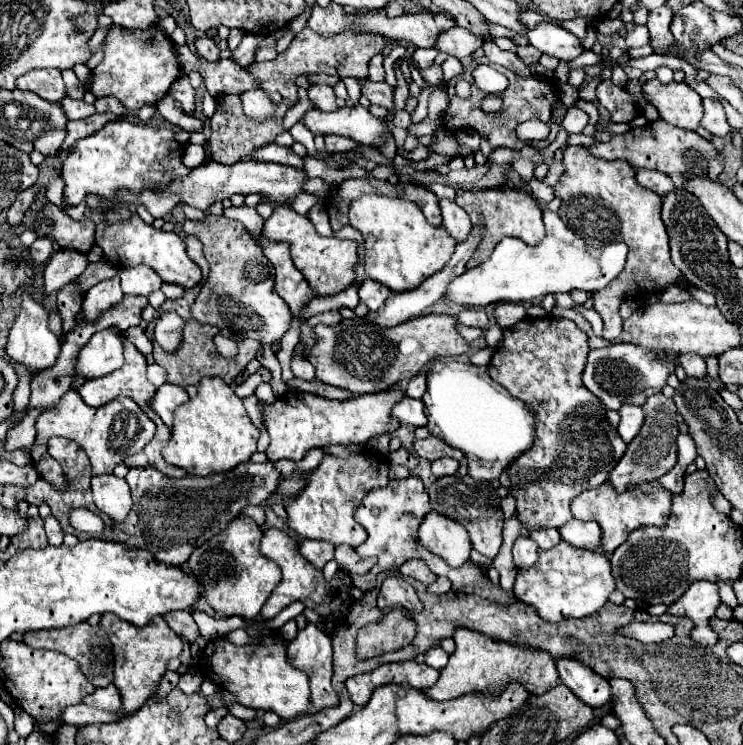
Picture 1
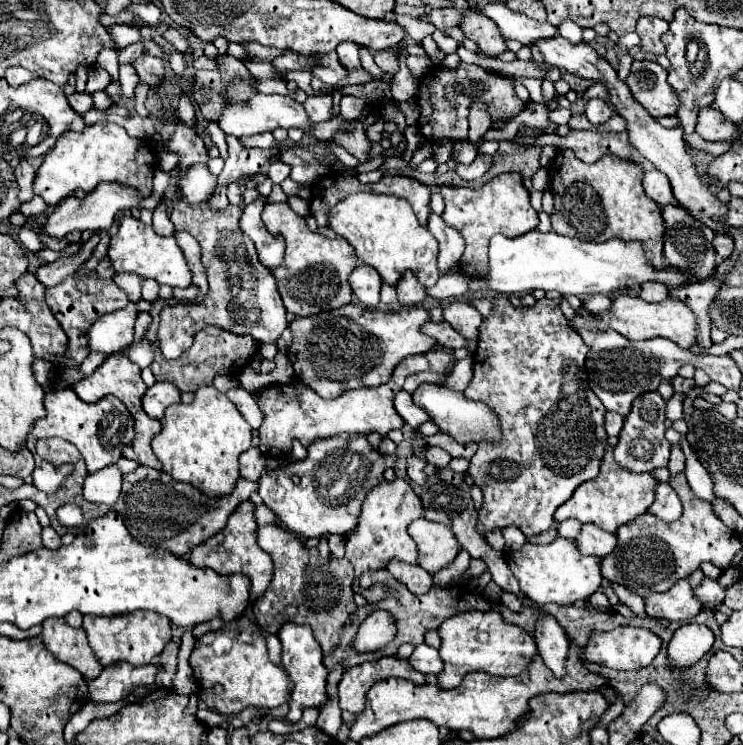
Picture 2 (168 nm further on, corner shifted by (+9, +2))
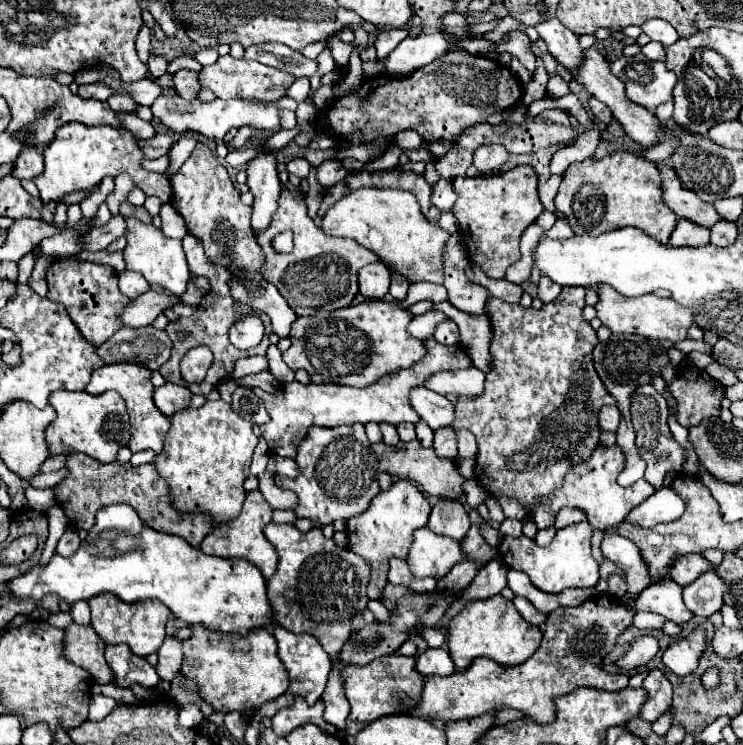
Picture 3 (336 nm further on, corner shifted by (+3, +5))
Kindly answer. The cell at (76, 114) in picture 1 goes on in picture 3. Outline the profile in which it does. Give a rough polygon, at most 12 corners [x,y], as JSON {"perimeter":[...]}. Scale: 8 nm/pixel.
{"perimeter":[[104,83],[80,85],[82,99],[106,101],[114,91]]}

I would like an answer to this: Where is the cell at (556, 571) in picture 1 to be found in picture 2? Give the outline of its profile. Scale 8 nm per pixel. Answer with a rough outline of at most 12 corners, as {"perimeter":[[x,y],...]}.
{"perimeter":[[572,538],[504,552],[538,606],[568,606],[600,588],[600,560]]}

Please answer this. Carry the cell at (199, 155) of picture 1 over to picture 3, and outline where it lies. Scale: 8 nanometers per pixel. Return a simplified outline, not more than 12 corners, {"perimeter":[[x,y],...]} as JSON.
{"perimeter":[[168,155],[154,159],[154,161],[142,161],[144,169],[160,171],[164,173],[170,165]]}

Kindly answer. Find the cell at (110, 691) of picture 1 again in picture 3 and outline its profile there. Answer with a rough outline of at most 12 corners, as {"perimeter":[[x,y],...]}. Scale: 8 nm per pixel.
{"perimeter":[[106,647],[118,687],[156,687],[160,677],[128,647]]}

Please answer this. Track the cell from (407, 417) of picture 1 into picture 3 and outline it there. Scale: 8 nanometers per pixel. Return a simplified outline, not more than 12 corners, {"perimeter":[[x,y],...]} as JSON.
{"perimeter":[[426,387],[410,391],[410,403],[432,429],[448,427],[454,405]]}

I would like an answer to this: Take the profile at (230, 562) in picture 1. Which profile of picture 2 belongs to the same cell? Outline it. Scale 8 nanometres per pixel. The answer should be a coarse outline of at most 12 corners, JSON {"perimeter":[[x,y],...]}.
{"perimeter":[[242,502],[226,528],[190,552],[190,564],[268,588],[272,558],[256,544],[256,506]]}

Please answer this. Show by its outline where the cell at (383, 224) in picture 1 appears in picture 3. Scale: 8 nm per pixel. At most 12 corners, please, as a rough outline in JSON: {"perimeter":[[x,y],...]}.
{"perimeter":[[408,191],[344,195],[322,229],[410,283],[442,283],[450,235]]}

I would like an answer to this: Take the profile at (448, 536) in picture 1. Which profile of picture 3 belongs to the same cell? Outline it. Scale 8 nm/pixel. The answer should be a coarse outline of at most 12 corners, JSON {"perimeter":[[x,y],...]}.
{"perimeter":[[414,531],[416,577],[444,577],[464,559],[460,541]]}

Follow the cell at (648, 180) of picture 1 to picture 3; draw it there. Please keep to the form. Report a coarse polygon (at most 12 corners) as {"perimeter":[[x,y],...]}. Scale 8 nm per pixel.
{"perimeter":[[678,177],[662,179],[662,199],[704,227],[724,219]]}

